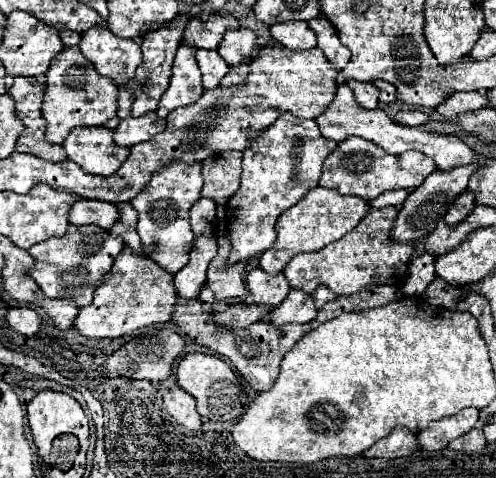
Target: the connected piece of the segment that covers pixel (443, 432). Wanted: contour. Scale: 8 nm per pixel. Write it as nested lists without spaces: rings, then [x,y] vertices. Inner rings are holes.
[[[465,408],[453,416],[429,424],[421,434],[417,434],[417,446],[421,450],[443,450],[455,438],[467,434],[475,428],[479,420],[477,408]]]

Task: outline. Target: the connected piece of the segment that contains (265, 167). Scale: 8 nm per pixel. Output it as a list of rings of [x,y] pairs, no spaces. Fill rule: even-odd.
[[[283,112],[273,126],[253,138],[251,148],[243,152],[241,186],[225,206],[233,244],[229,264],[253,258],[271,248],[277,234],[277,218],[319,184],[323,160],[335,150],[335,146],[337,142],[321,136],[315,120],[295,118],[289,112]]]

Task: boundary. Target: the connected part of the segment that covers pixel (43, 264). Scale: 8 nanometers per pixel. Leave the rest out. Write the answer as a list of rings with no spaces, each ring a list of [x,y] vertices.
[[[69,226],[67,234],[61,238],[49,238],[41,244],[29,248],[29,254],[35,258],[35,266],[29,270],[29,276],[39,284],[39,288],[49,298],[67,298],[77,302],[79,308],[91,304],[97,282],[111,270],[111,260],[123,250],[123,240],[109,236],[109,232],[99,232],[97,226]]]

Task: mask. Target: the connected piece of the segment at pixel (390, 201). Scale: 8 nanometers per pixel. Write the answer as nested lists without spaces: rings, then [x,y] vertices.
[[[393,190],[393,192],[383,192],[381,196],[377,196],[377,200],[371,200],[371,202],[369,202],[369,208],[401,206],[405,198],[407,198],[407,190]]]

